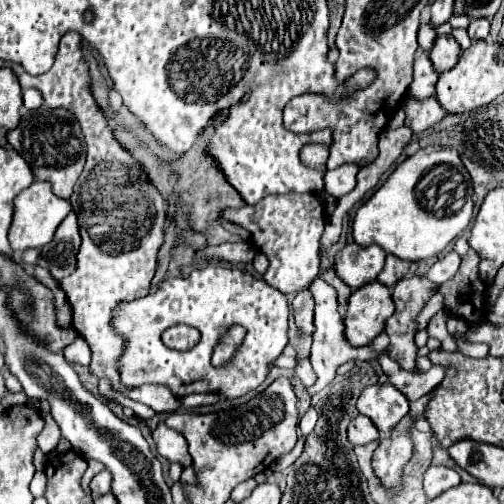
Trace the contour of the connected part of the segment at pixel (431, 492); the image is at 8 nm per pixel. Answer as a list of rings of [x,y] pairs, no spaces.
[[[432,465],[424,475],[424,491],[426,491],[428,499],[438,497],[440,493],[444,493],[446,489],[450,489],[458,483],[460,483],[460,475],[454,469],[448,469],[442,465]]]

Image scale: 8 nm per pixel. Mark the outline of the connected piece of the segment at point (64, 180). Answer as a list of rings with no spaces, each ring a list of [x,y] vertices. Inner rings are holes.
[[[46,105],[26,111],[20,125],[8,133],[8,143],[26,159],[36,181],[50,181],[52,191],[58,197],[68,199],[72,195],[72,187],[86,161],[86,143],[80,133],[80,125],[70,111],[50,109]]]

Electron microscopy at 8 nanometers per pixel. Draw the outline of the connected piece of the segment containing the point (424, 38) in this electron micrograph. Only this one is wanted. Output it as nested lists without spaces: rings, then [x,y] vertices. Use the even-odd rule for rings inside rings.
[[[424,21],[424,23],[420,25],[420,33],[418,33],[418,43],[420,43],[420,47],[428,51],[428,49],[432,47],[434,39],[436,39],[436,29],[434,29],[434,25],[430,25],[430,21]]]

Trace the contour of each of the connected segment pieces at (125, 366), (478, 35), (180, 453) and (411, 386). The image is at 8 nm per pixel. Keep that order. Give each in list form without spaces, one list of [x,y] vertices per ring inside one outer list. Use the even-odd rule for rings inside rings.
[[[204,267],[204,269],[194,269],[184,279],[174,279],[174,283],[162,283],[156,289],[156,293],[149,294],[134,303],[120,303],[112,311],[112,327],[114,331],[118,331],[118,335],[122,335],[122,339],[126,339],[126,349],[118,359],[118,373],[120,373],[122,385],[132,389],[132,387],[154,383],[154,385],[168,387],[178,399],[190,393],[212,393],[226,401],[232,401],[260,387],[274,359],[284,351],[288,343],[288,301],[284,293],[270,287],[264,280],[252,277],[246,271],[230,269],[230,267]],[[176,323],[184,323],[196,329],[200,327],[202,337],[198,345],[192,347],[190,351],[176,351],[162,343],[164,329]],[[232,323],[246,327],[248,329],[246,337],[238,347],[238,351],[234,351],[228,363],[224,363],[222,367],[214,367],[210,363],[210,351],[216,345],[216,335],[220,335]]]
[[[472,19],[468,25],[470,39],[488,39],[490,33],[490,19]]]
[[[164,421],[158,423],[158,427],[152,431],[152,437],[154,437],[158,453],[168,463],[180,463],[182,467],[188,467],[192,463],[192,457],[186,447],[186,439],[180,433],[176,433],[174,429],[166,427]]]
[[[380,351],[376,361],[380,363],[382,371],[386,375],[390,375],[390,383],[394,387],[398,387],[410,401],[416,401],[422,395],[430,393],[432,387],[436,387],[440,383],[440,379],[444,377],[444,369],[440,369],[440,366],[432,366],[427,373],[421,374],[400,371],[400,367],[396,363],[392,363],[392,359],[386,355],[386,351]]]

